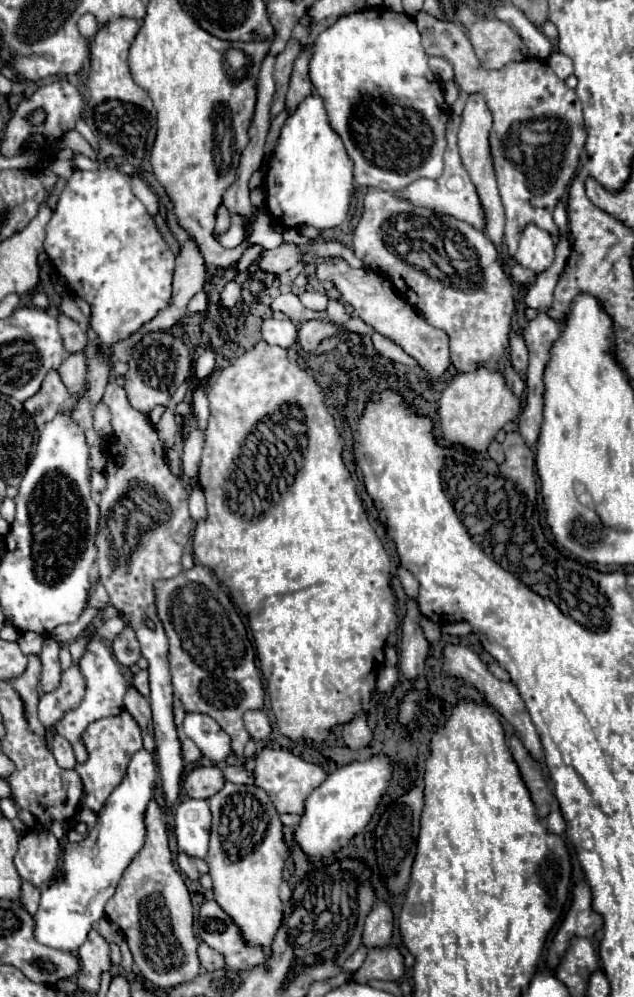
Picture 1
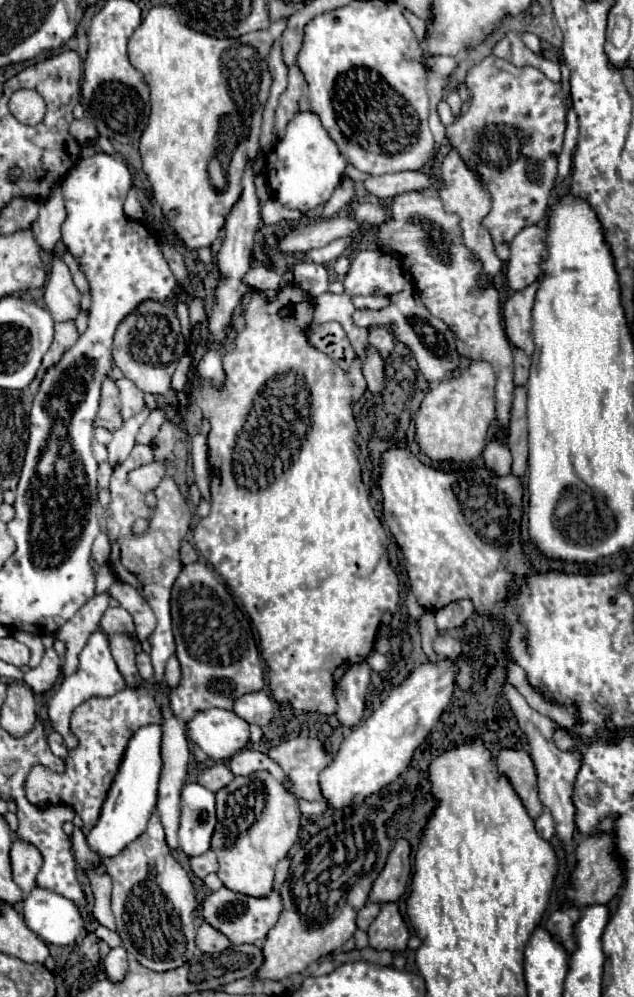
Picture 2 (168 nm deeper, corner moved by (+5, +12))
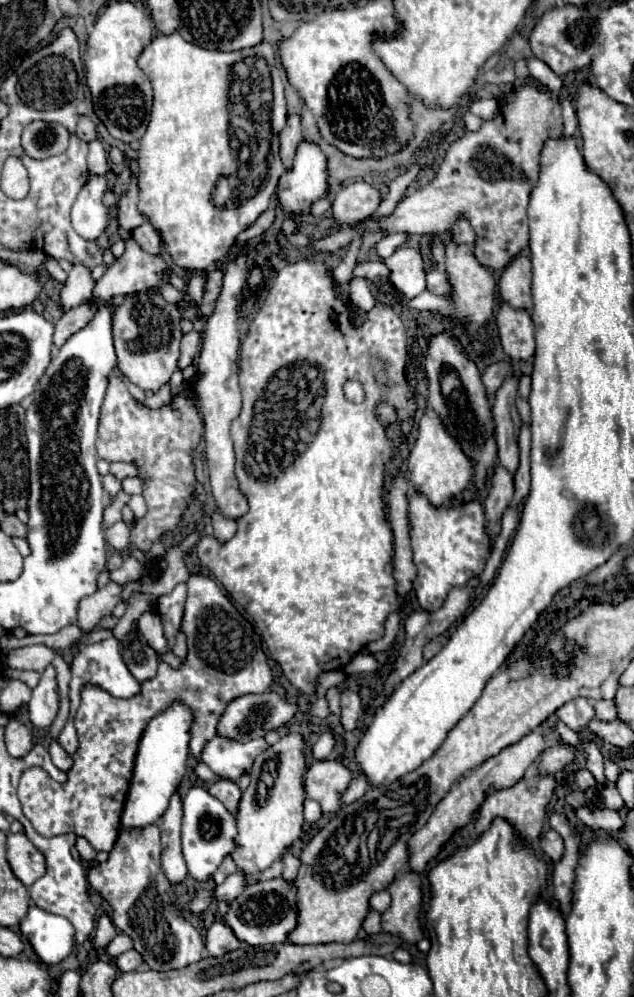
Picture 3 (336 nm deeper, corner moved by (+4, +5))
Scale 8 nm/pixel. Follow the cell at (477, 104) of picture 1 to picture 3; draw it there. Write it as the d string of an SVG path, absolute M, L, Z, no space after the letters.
M457 218L453 228L451 228L451 240L447 244L447 260L445 260L445 264L449 268L449 278L451 278L449 282L453 284L453 300L437 298L437 296L431 296L431 294L421 294L417 298L408 300L404 306L418 311L438 311L443 312L443 314L451 314L451 316L457 316L463 322L485 324L491 318L491 312L493 312L495 278L493 278L491 270L475 258L475 254L473 254L475 244L477 244L477 236L475 236L473 228L469 226L469 220L467 218Z

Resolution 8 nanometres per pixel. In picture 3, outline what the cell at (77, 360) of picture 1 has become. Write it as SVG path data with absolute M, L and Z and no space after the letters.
M131 238L127 242L127 248L125 248L125 254L121 258L115 260L115 264L111 268L107 268L107 272L103 274L103 278L95 284L93 288L93 298L89 300L91 306L97 306L99 302L107 302L109 296L127 296L127 294L135 294L135 292L145 292L145 290L155 290L159 284L161 284L161 278L163 274L169 270L169 282L183 290L183 286L187 282L183 282L175 270L173 270L173 262L169 260L167 254L159 254L159 256L153 256L153 254L147 254L139 248L139 244Z

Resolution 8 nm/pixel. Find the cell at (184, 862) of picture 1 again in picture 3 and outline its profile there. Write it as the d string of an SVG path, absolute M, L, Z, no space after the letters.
M225 856L225 860L221 862L221 866L215 870L215 874L213 874L213 882L215 884L221 884L229 874L233 874L233 872L237 872L237 866L233 864L233 860L231 860L231 856Z

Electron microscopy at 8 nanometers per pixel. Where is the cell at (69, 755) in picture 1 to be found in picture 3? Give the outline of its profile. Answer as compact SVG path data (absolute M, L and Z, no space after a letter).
M53 740L51 742L51 746L49 746L49 754L51 754L51 760L53 760L53 764L59 768L59 770L63 770L63 772L67 772L69 768L71 768L71 764L73 764L73 760L71 760L71 756Z

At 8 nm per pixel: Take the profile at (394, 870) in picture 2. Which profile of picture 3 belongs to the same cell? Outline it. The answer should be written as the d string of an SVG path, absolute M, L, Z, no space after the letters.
M533 730L533 732L529 732L527 736L523 736L519 742L503 748L497 756L493 756L493 758L485 760L481 766L473 768L467 778L463 778L459 784L455 784L455 786L449 790L449 794L435 806L435 810L433 810L433 814L429 816L427 824L425 824L423 828L419 828L419 830L409 838L409 842L407 842L407 852L409 852L407 864L409 864L409 870L411 870L411 872L417 872L417 874L419 874L419 872L425 872L427 862L429 862L433 856L437 856L439 848L449 840L449 836L453 834L453 830L469 822L473 810L483 802L485 792L487 792L489 788L513 786L521 776L527 774L527 770L531 768L533 760L543 752L543 748L545 748L543 736L541 736L537 730Z

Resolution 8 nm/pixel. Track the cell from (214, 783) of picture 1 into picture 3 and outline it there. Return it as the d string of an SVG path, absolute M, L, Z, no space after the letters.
M225 778L215 780L209 786L209 794L215 796L217 800L221 800L229 812L237 810L237 800L241 798L241 790L233 780L225 780Z

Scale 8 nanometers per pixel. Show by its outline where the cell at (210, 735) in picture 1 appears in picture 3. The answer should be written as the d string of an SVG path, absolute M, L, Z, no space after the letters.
M215 734L203 748L201 762L205 762L217 776L227 780L237 780L241 774L247 774L253 760L267 750L263 738L237 742L233 738Z

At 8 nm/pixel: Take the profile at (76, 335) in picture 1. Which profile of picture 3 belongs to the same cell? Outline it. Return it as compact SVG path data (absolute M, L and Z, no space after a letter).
M73 266L71 272L67 274L65 284L61 286L59 292L59 306L63 312L69 312L81 304L85 304L91 298L91 290L93 290L95 282L91 278L89 268L85 266Z

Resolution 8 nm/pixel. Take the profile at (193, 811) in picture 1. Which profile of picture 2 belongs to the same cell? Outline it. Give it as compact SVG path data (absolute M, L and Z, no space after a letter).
M188 783L182 789L180 815L180 847L188 857L202 855L210 849L210 839L216 827L214 793L198 783Z

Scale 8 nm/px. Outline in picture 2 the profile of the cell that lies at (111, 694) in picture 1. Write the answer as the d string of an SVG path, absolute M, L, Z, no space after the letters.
M96 631L96 633L90 635L86 647L84 647L82 653L80 653L80 663L78 663L76 673L68 675L68 677L62 681L60 689L58 689L58 691L50 697L50 701L48 701L48 715L50 715L52 727L54 727L54 731L58 731L58 733L64 737L64 743L68 745L68 749L74 749L74 747L78 745L76 737L74 737L72 731L70 731L70 715L72 715L72 711L74 711L80 703L84 703L86 699L90 699L92 695L96 695L96 697L112 697L112 695L116 695L116 693L122 691L122 689L126 689L124 677L122 677L122 673L118 671L116 661L114 661L114 657L112 657L112 653L110 653L108 637L106 637L106 633Z

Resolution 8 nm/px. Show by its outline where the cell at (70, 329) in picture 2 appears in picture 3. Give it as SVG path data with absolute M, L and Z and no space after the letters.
M83 304L81 308L73 308L73 312L65 312L61 316L61 320L55 324L55 334L53 334L53 344L57 348L61 348L69 336L73 336L75 332L79 332L91 318L93 318L93 312L97 308L95 306L87 306Z

